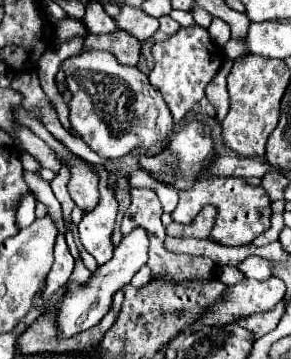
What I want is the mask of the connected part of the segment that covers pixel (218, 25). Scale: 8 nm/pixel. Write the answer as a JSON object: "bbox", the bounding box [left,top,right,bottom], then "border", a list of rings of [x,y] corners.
{"bbox":[208,17,230,45],"border":[[[216,17],[212,19],[208,31],[210,31],[212,39],[214,39],[218,45],[224,45],[224,43],[230,39],[230,27],[228,27],[228,23],[226,23],[226,21],[220,21],[220,19],[216,19]]]}

